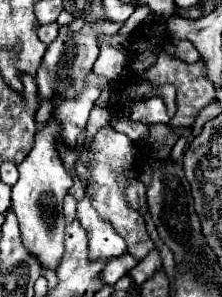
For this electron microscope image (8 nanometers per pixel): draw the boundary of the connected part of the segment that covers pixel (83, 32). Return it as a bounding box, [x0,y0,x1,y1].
[36,19,122,127]

